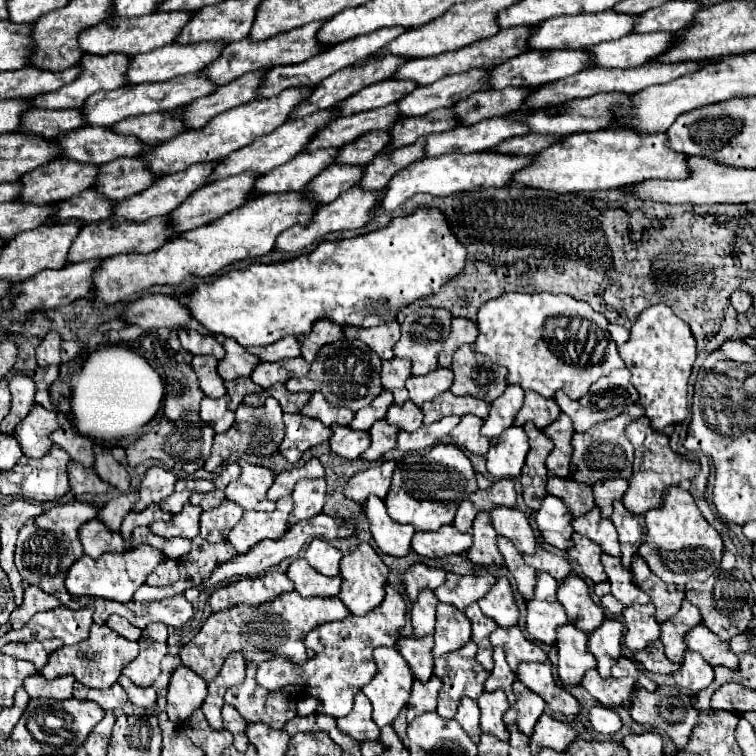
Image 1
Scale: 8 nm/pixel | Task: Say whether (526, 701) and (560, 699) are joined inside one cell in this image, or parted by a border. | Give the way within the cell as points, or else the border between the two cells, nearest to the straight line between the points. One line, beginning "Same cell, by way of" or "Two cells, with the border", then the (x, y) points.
Two cells, with the border (517, 678), (534, 694), (539, 695), (545, 701), (546, 706)

